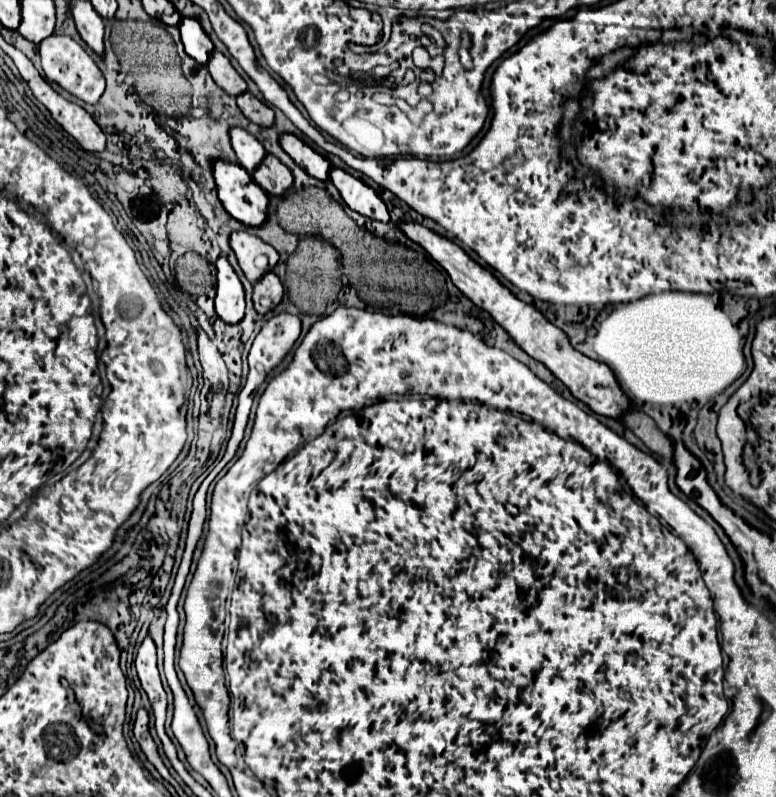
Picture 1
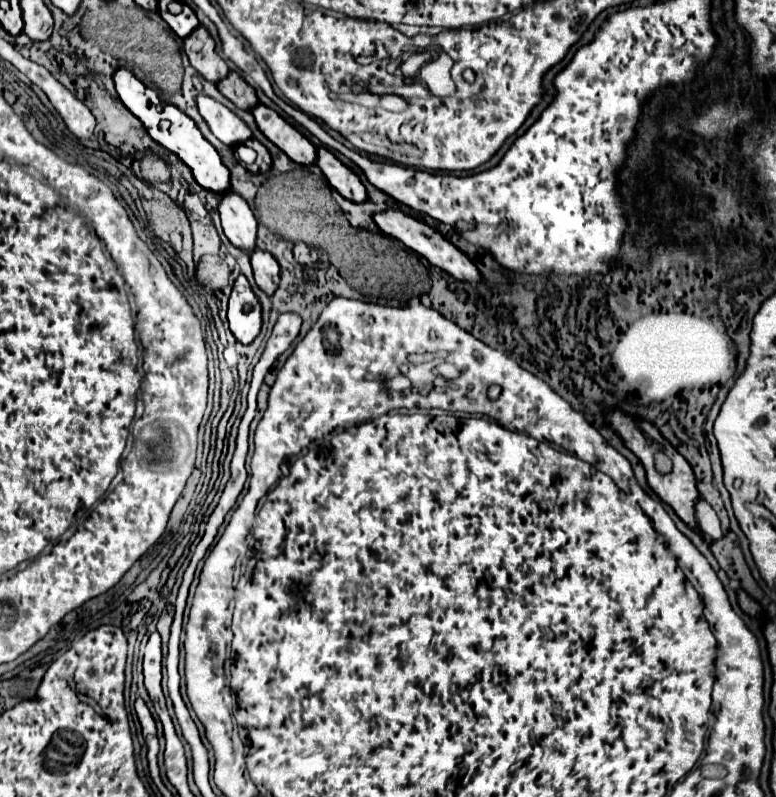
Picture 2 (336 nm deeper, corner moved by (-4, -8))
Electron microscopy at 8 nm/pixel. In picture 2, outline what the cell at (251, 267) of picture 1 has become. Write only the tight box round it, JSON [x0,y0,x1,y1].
[219,192,257,252]

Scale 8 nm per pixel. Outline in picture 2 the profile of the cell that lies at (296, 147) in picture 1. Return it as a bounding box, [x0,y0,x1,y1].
[253,104,317,166]

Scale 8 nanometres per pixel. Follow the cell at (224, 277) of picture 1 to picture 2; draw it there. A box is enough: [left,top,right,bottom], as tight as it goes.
[227,276,261,344]

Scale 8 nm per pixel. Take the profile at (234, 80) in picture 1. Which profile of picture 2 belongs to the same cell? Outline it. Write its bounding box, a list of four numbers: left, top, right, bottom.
[183,26,229,84]

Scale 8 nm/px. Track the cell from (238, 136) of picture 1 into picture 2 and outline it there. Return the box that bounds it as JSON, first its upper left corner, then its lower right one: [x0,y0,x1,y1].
[197,96,253,148]

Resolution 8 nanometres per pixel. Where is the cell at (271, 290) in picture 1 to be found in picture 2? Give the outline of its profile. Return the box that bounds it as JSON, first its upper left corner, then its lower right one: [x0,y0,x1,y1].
[251,250,279,296]

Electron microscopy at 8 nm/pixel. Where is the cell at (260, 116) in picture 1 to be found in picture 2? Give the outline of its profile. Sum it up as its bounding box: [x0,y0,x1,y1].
[217,72,259,110]

